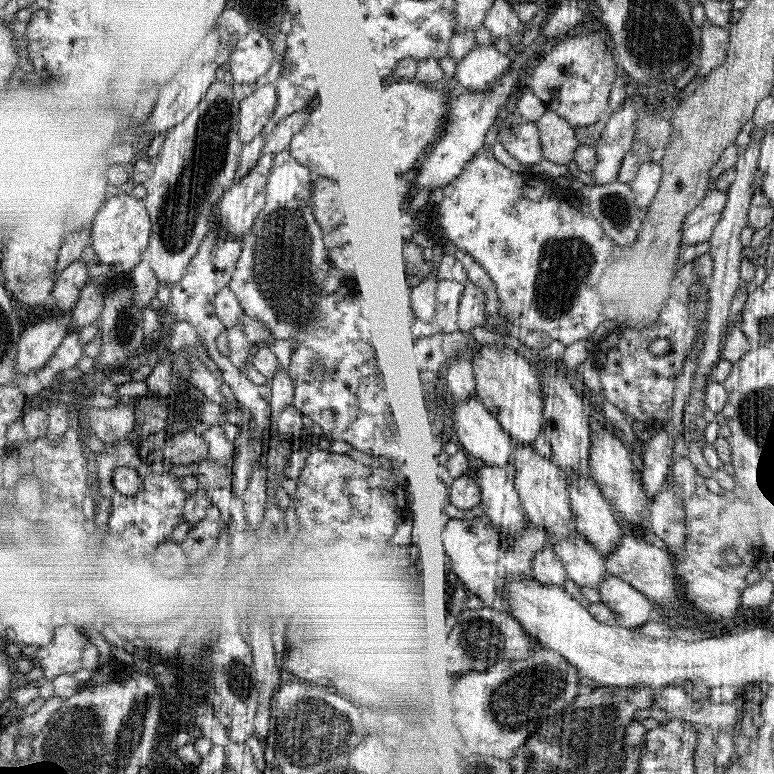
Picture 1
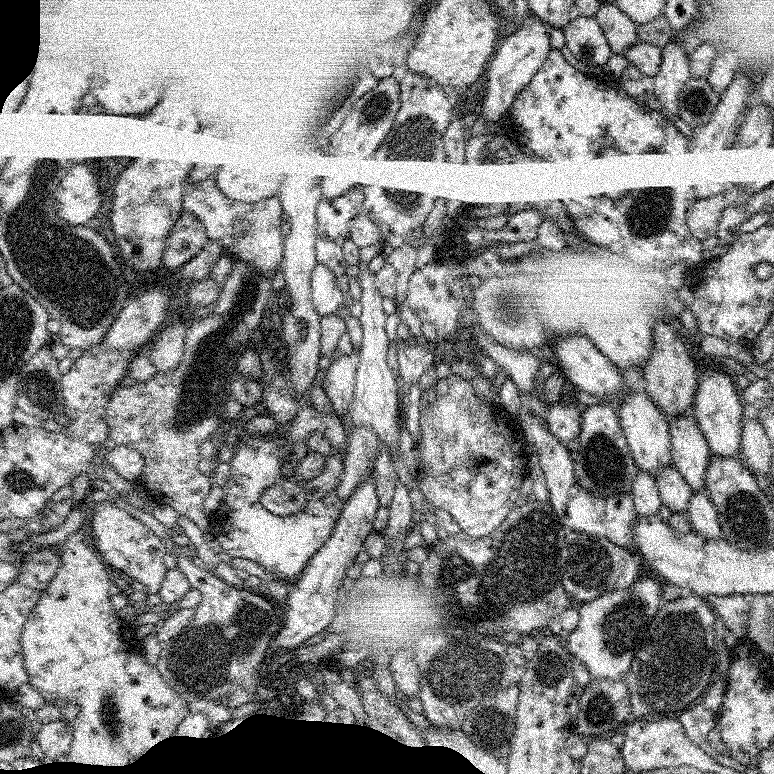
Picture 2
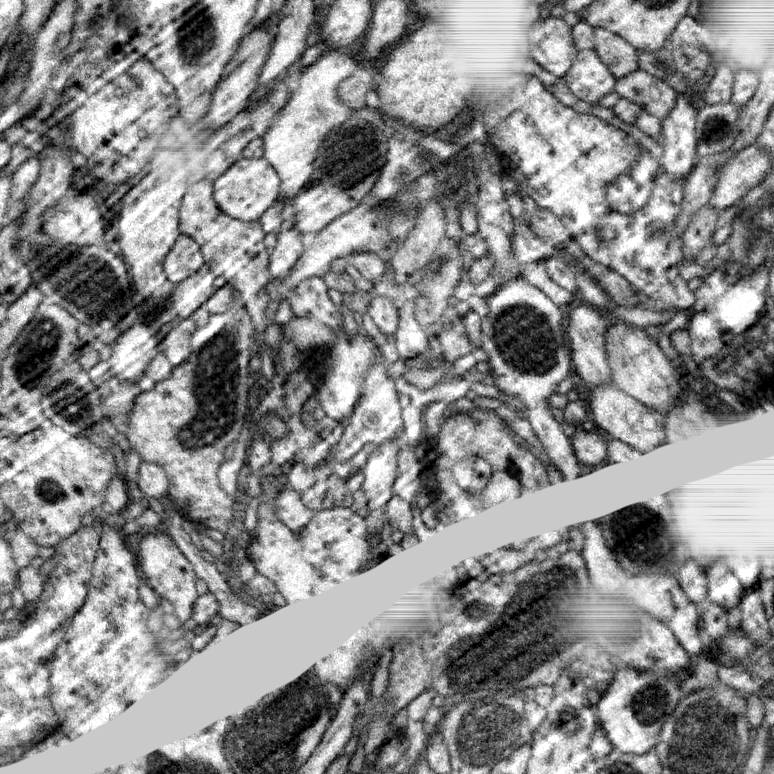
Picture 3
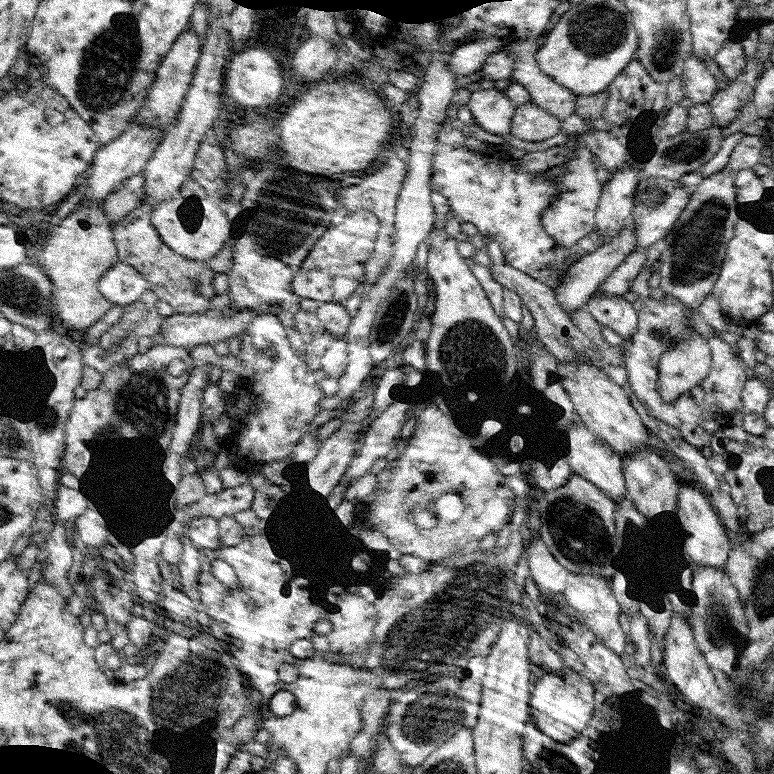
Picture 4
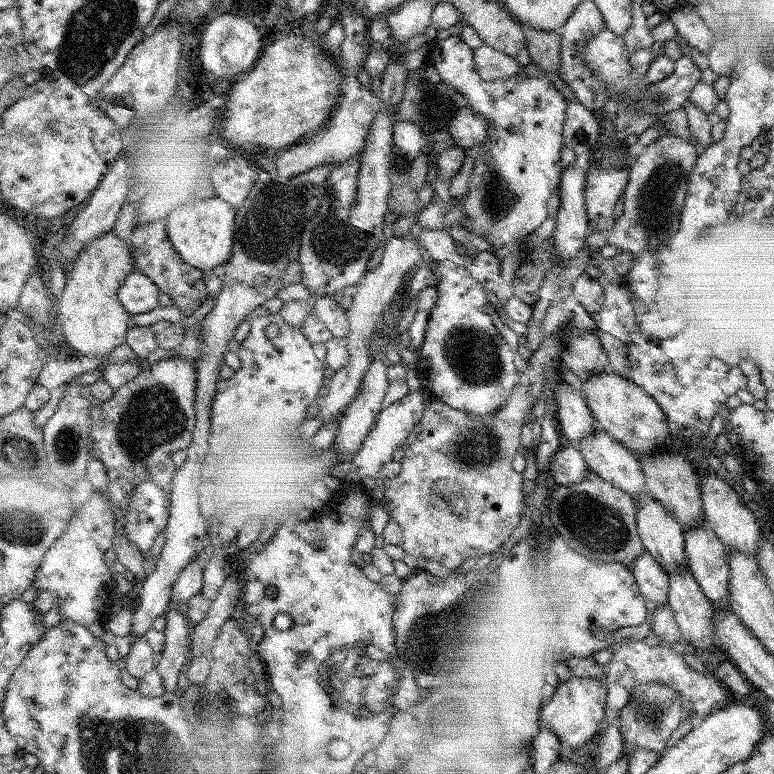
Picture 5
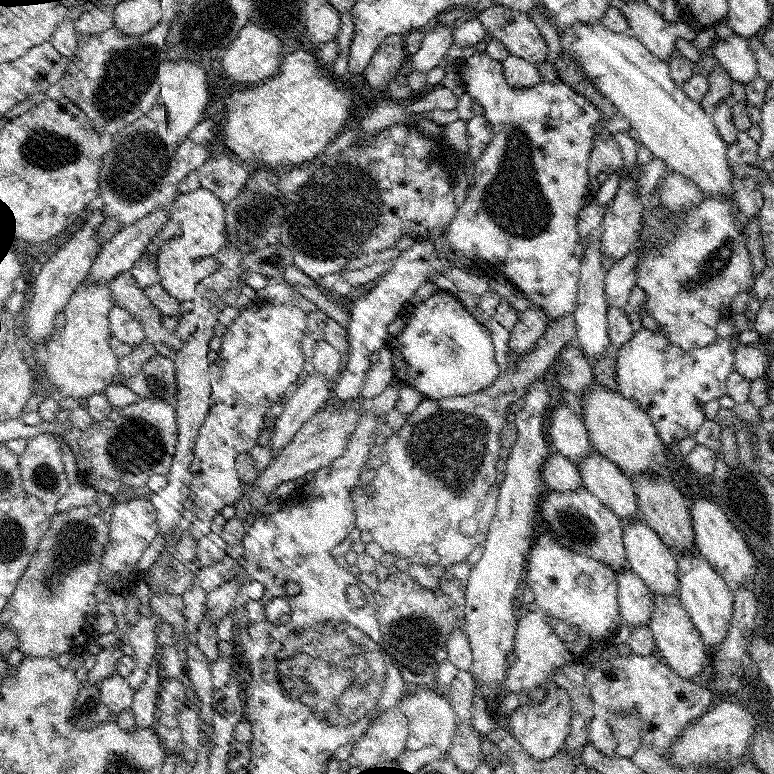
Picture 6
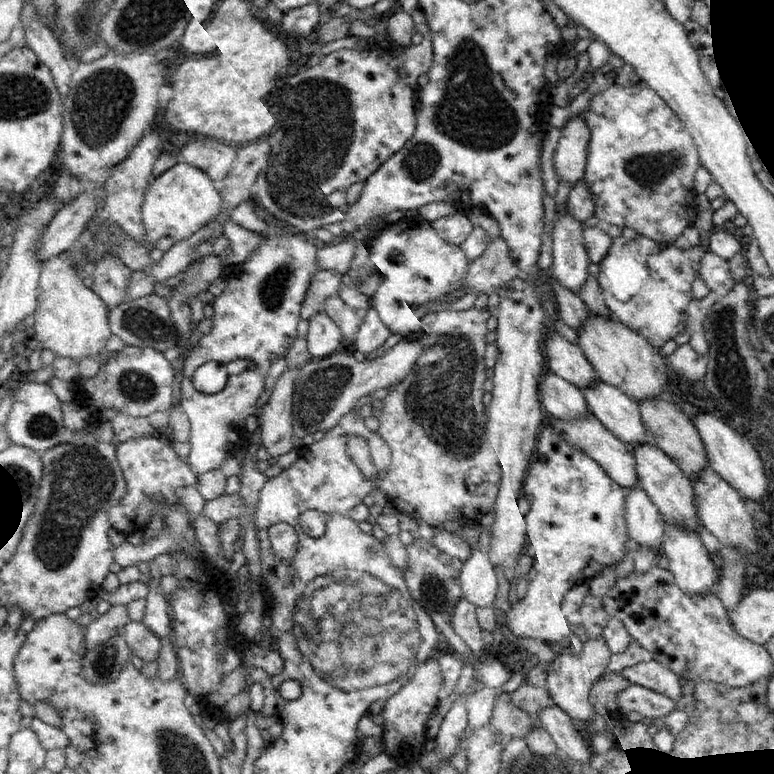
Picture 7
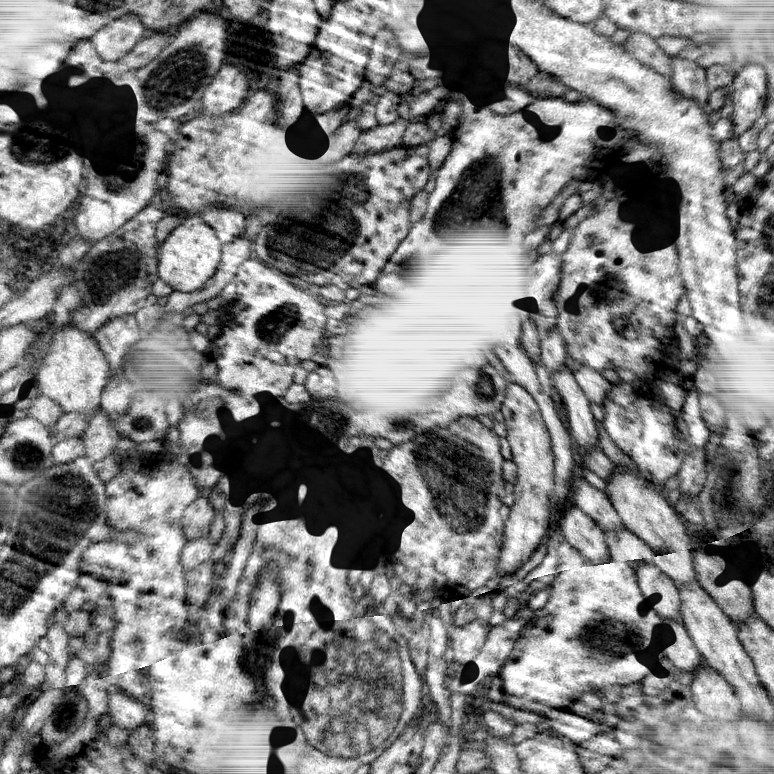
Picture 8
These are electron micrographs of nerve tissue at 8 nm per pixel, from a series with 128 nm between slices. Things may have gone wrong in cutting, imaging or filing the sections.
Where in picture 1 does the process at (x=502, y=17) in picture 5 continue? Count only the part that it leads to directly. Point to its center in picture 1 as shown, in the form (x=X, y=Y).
(x=560, y=142)

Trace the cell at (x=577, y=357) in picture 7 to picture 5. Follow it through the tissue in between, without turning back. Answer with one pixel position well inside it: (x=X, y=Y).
(x=576, y=417)

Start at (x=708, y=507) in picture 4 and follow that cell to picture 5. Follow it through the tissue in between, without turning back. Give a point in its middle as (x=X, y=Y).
(x=722, y=511)

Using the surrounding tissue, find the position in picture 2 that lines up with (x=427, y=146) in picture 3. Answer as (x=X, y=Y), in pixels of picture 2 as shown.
(x=435, y=106)

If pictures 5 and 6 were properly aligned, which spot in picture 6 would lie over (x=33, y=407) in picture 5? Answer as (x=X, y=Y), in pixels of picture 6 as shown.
(x=19, y=430)

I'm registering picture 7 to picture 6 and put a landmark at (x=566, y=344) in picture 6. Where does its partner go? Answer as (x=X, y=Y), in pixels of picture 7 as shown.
(x=543, y=253)

